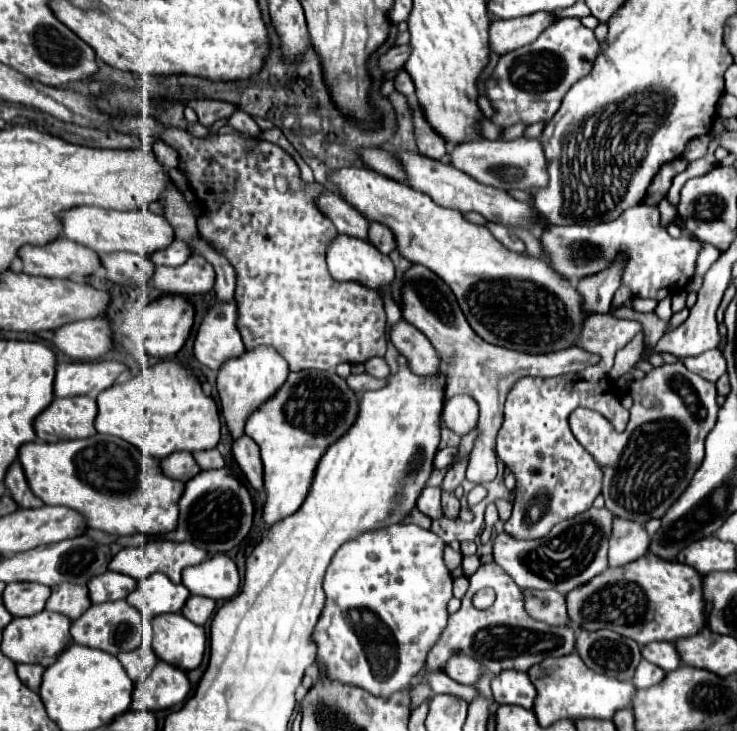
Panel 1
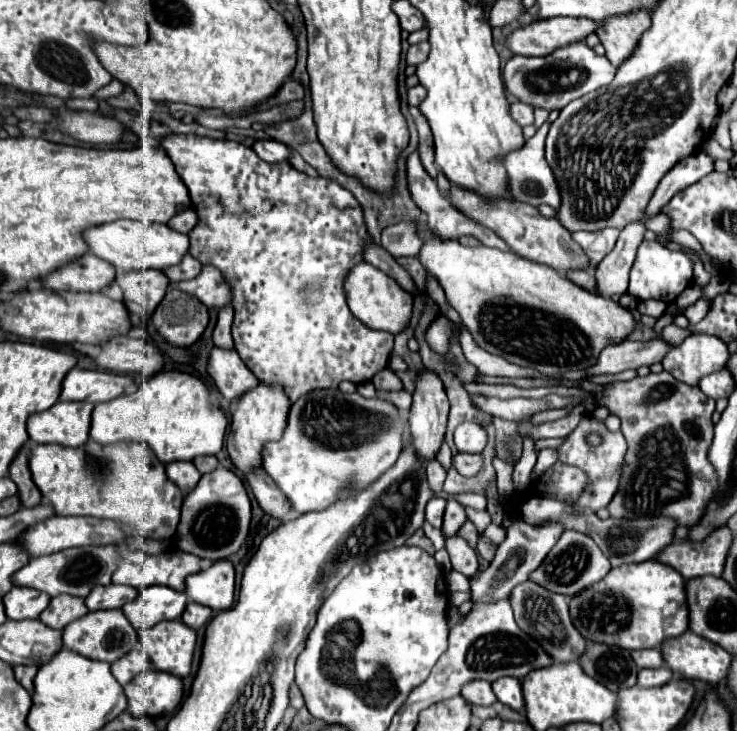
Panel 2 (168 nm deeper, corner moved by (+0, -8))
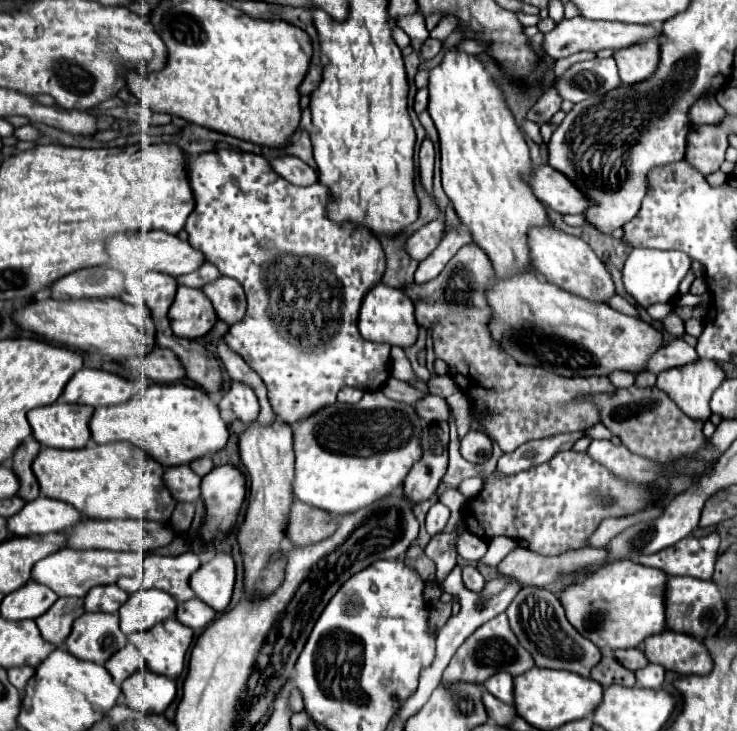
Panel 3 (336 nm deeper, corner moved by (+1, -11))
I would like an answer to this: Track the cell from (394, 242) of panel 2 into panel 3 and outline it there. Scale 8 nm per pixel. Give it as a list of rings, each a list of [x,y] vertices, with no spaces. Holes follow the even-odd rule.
[[[433,220],[405,240],[405,250],[413,260],[425,260],[437,248],[441,238],[443,238],[443,222]]]

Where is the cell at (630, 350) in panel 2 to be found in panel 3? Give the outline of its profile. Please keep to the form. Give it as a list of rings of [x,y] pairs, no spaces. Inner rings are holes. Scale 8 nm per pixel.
[[[675,338],[671,342],[667,342],[661,350],[657,350],[649,362],[645,364],[645,370],[649,372],[663,372],[667,368],[673,368],[673,366],[683,366],[683,364],[689,364],[693,360],[697,360],[697,352],[693,346],[689,346],[687,342],[683,342],[681,338]]]

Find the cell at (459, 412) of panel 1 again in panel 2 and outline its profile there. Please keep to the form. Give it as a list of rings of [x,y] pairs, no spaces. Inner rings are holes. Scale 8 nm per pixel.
[[[462,423],[454,431],[454,443],[460,453],[482,453],[486,447],[486,431],[478,423]]]

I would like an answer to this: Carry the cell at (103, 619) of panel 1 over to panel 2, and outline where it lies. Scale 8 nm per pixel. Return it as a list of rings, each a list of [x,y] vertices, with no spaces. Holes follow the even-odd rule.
[[[120,609],[94,611],[94,613],[86,613],[78,621],[72,621],[70,625],[66,625],[62,631],[62,641],[68,649],[72,649],[88,659],[112,663],[112,661],[118,661],[118,657],[124,657],[130,649],[134,649],[138,645],[138,631],[130,625],[130,621],[124,617],[124,613]]]

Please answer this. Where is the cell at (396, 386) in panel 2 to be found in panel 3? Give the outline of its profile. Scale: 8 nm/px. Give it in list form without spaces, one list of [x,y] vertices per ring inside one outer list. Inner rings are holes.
[[[389,376],[389,380],[381,386],[381,392],[385,396],[389,396],[391,400],[397,400],[397,402],[405,402],[405,404],[415,404],[417,400],[421,400],[425,394],[419,392],[417,388],[413,388],[411,384],[403,382],[403,380],[397,380],[393,376]]]

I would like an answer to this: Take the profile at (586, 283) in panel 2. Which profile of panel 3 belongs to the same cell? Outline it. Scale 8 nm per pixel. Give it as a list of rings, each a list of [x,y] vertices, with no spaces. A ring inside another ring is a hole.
[[[611,296],[609,300],[607,300],[607,304],[611,304],[615,310],[619,310],[619,312],[623,312],[623,314],[629,314],[629,316],[637,316],[637,310],[635,310],[635,306],[631,306],[625,298],[621,298],[621,296]]]

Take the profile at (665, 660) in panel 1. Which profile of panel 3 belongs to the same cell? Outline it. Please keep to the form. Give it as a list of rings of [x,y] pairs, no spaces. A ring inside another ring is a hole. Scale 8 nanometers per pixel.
[[[641,648],[617,650],[617,652],[613,652],[613,654],[615,654],[615,658],[617,658],[623,666],[627,666],[629,670],[639,670],[639,668],[645,668],[645,666],[649,664],[649,660],[647,660],[647,656],[645,656],[645,652],[643,652]]]

